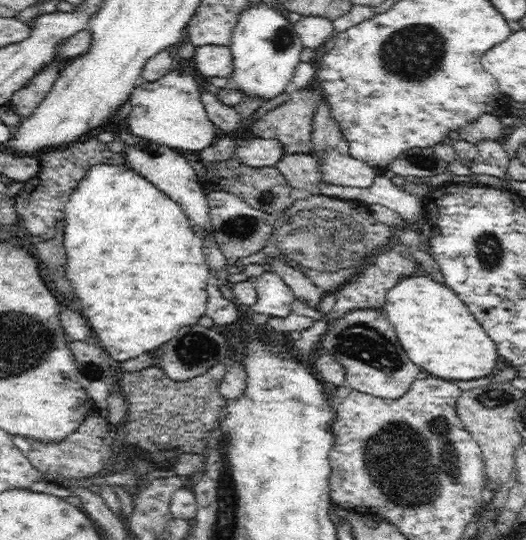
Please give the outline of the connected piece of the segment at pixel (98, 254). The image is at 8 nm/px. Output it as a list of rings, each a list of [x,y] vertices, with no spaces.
[[[98,163],[92,165],[79,181],[75,191],[69,196],[64,205],[64,247],[66,252],[67,279],[71,281],[75,295],[83,303],[83,315],[89,319],[93,331],[97,333],[97,343],[104,347],[104,350],[114,360],[122,361],[131,359],[143,352],[160,352],[160,347],[175,337],[177,331],[183,325],[192,326],[196,324],[203,315],[206,315],[208,300],[208,281],[211,277],[211,270],[205,258],[204,243],[196,236],[192,228],[193,223],[189,216],[181,209],[175,200],[169,198],[165,192],[153,185],[148,179],[141,176],[129,165]]]

